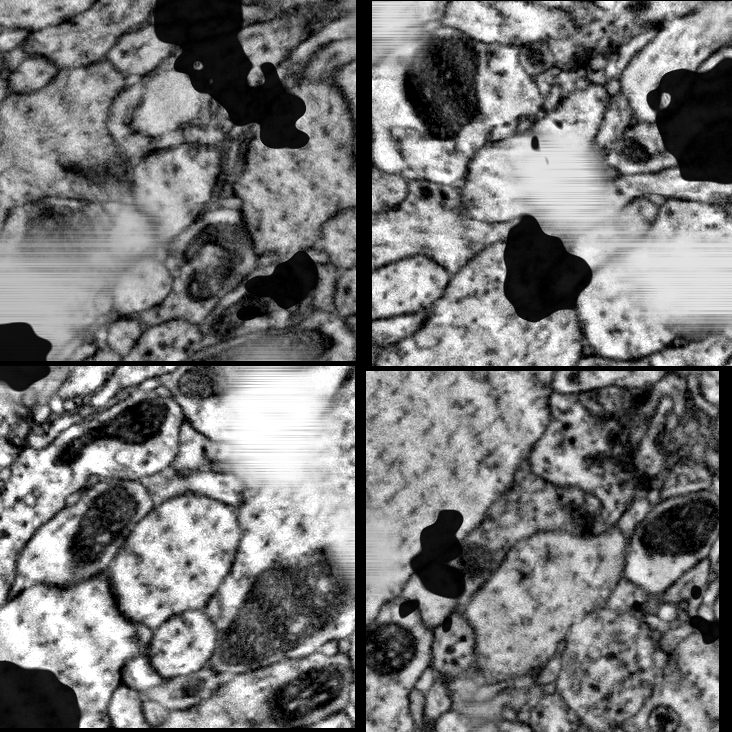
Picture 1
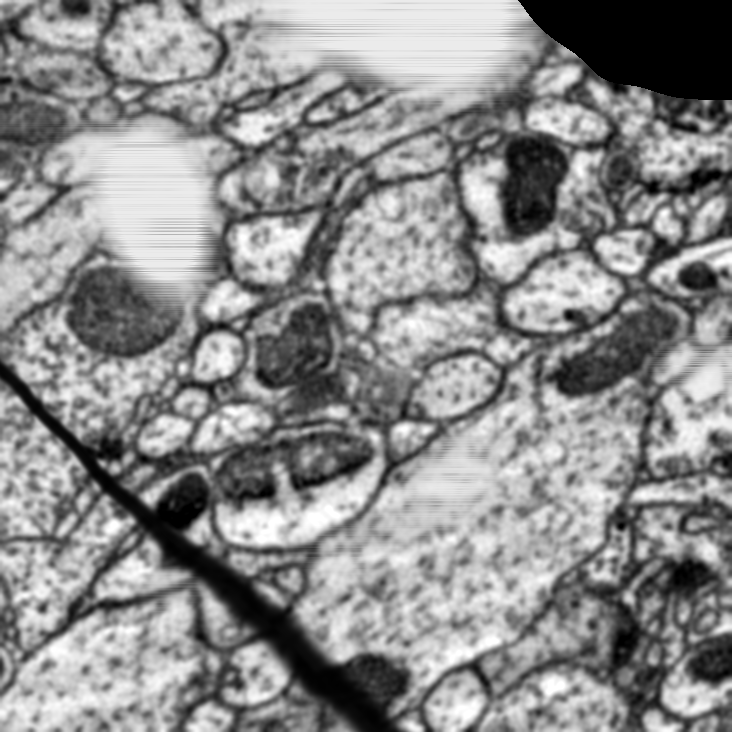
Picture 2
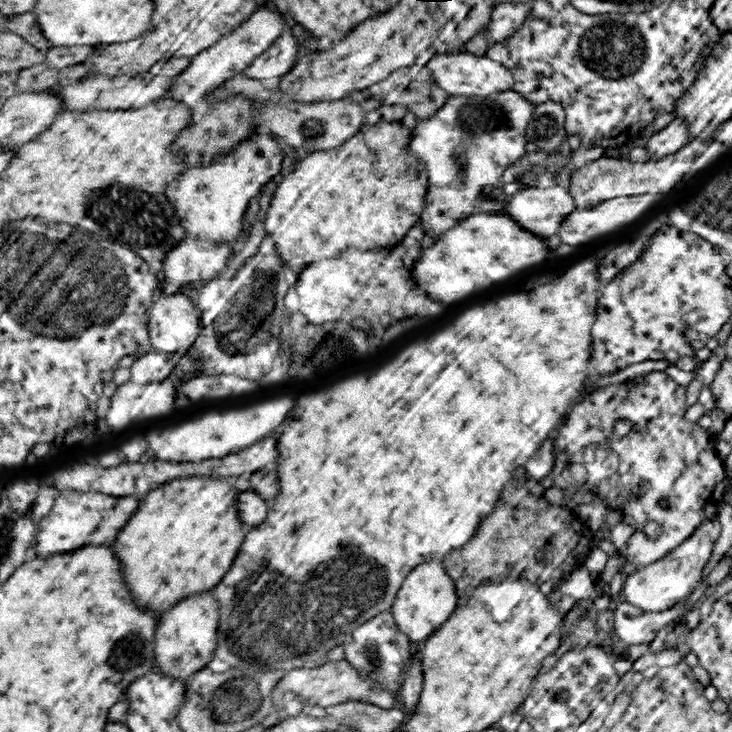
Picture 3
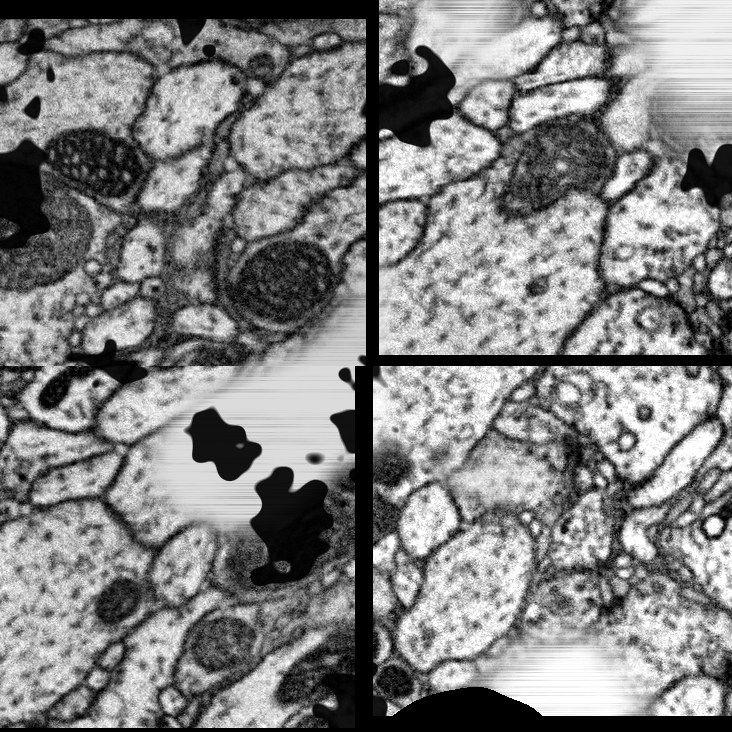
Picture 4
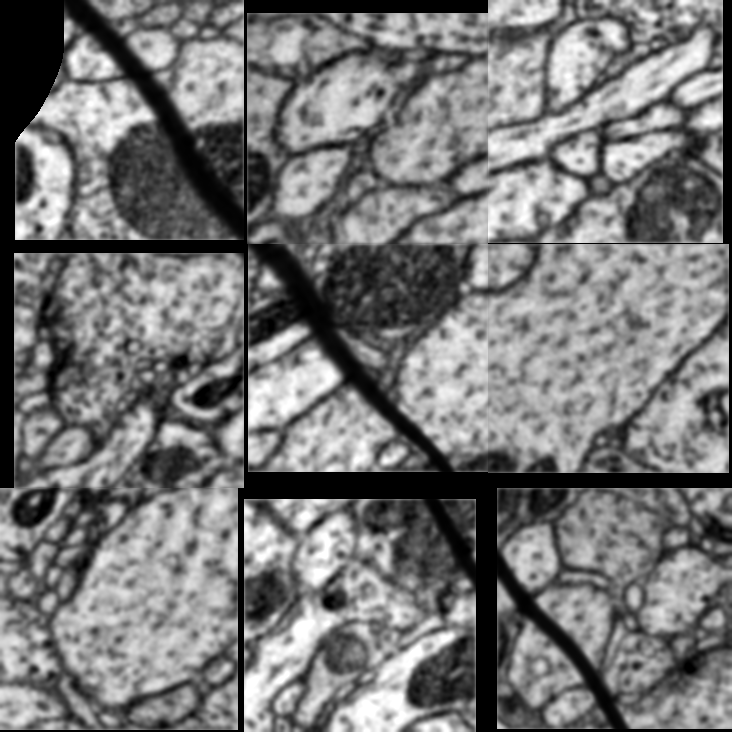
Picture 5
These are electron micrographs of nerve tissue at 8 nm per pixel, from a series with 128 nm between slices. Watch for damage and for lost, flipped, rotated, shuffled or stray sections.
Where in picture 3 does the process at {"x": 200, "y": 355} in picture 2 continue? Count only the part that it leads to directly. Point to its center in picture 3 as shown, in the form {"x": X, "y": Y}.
{"x": 176, "y": 324}

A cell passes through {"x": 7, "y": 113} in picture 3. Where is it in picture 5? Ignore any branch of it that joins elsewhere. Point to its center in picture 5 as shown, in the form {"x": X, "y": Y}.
{"x": 148, "y": 52}

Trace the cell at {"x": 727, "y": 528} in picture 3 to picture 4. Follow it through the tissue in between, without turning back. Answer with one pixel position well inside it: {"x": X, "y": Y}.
{"x": 634, "y": 530}

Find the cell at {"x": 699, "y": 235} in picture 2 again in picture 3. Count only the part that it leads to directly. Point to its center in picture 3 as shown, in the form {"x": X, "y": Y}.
{"x": 669, "y": 141}

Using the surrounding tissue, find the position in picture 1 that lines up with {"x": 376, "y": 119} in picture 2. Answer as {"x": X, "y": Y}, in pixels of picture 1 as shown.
{"x": 273, "y": 30}

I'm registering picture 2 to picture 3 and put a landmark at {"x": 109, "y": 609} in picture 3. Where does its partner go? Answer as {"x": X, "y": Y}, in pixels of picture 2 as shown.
{"x": 196, "y": 635}

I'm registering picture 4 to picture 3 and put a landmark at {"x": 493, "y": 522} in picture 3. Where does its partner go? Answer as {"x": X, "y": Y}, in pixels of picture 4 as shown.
{"x": 485, "y": 448}

